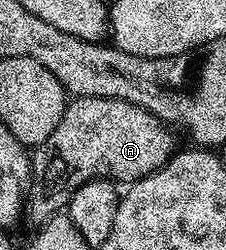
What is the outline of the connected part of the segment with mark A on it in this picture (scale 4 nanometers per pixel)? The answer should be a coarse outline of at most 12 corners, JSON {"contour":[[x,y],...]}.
{"contour":[[75,96],[32,152],[41,226],[84,182],[133,182],[176,151],[132,102]]}

